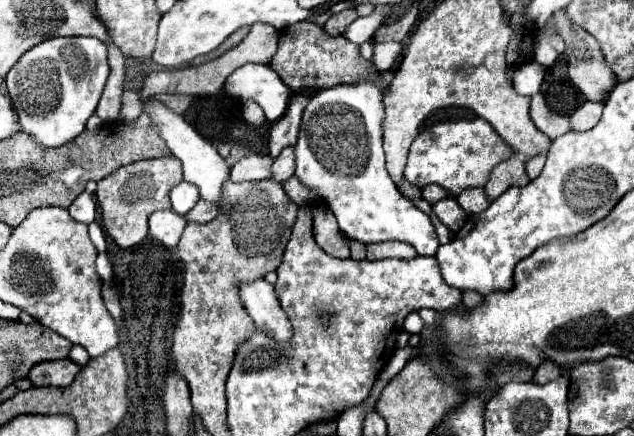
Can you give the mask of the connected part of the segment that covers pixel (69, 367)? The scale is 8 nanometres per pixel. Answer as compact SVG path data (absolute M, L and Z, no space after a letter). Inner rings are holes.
M59 359L59 361L45 361L39 363L29 371L29 379L35 387L69 387L73 383L75 375L83 367L73 363L71 359Z

